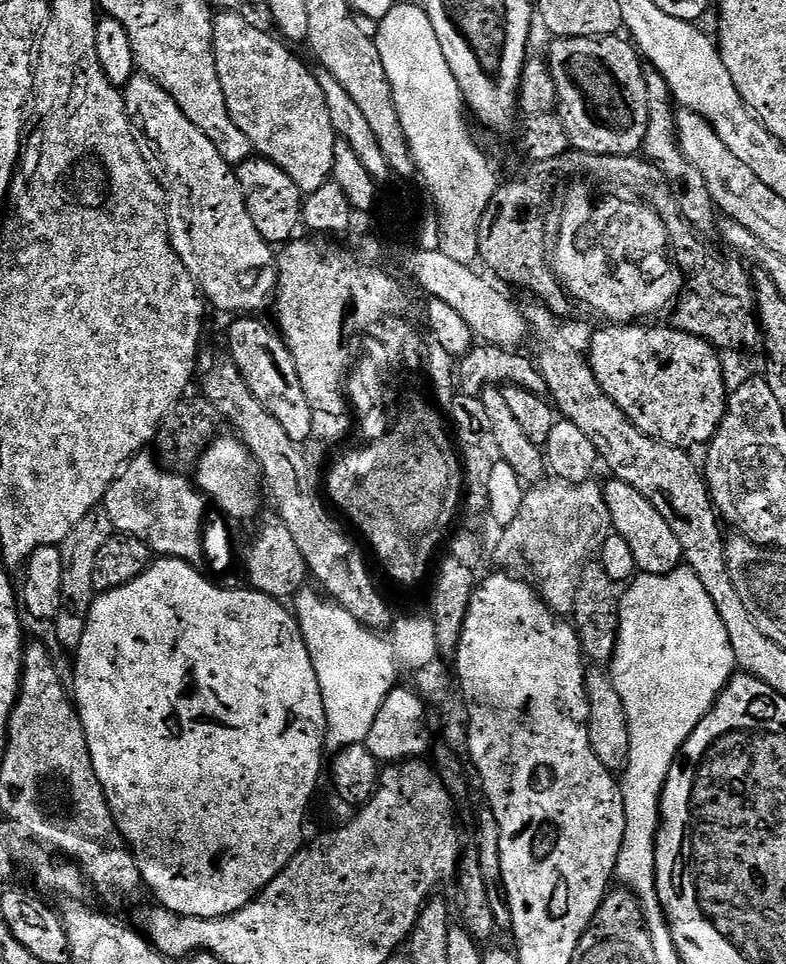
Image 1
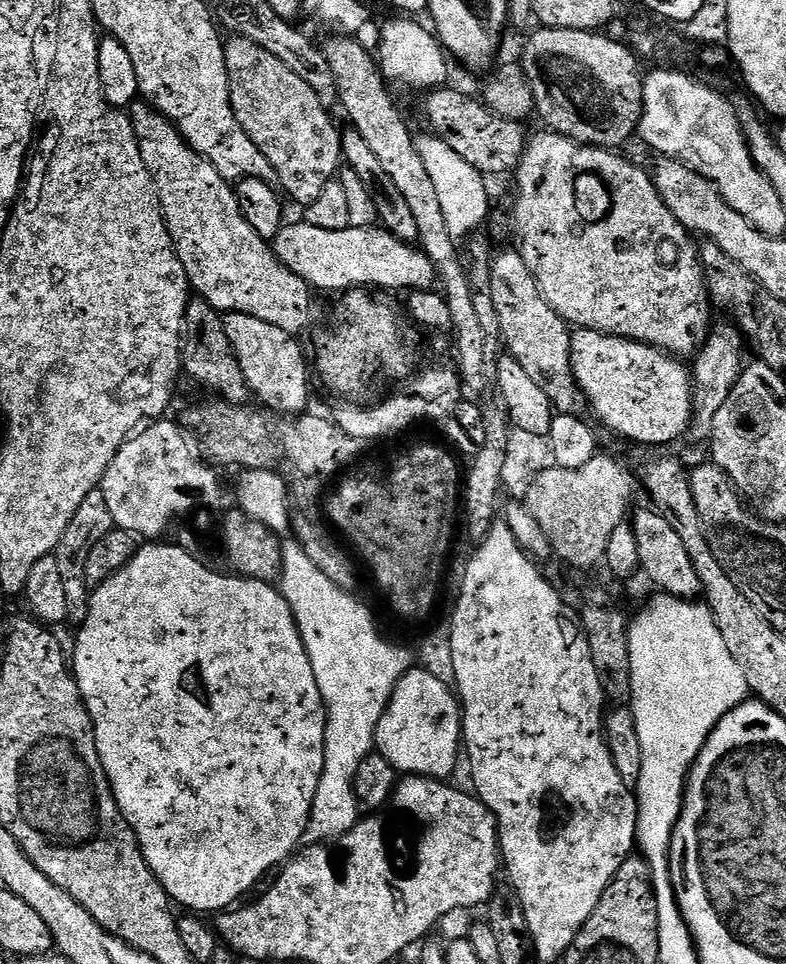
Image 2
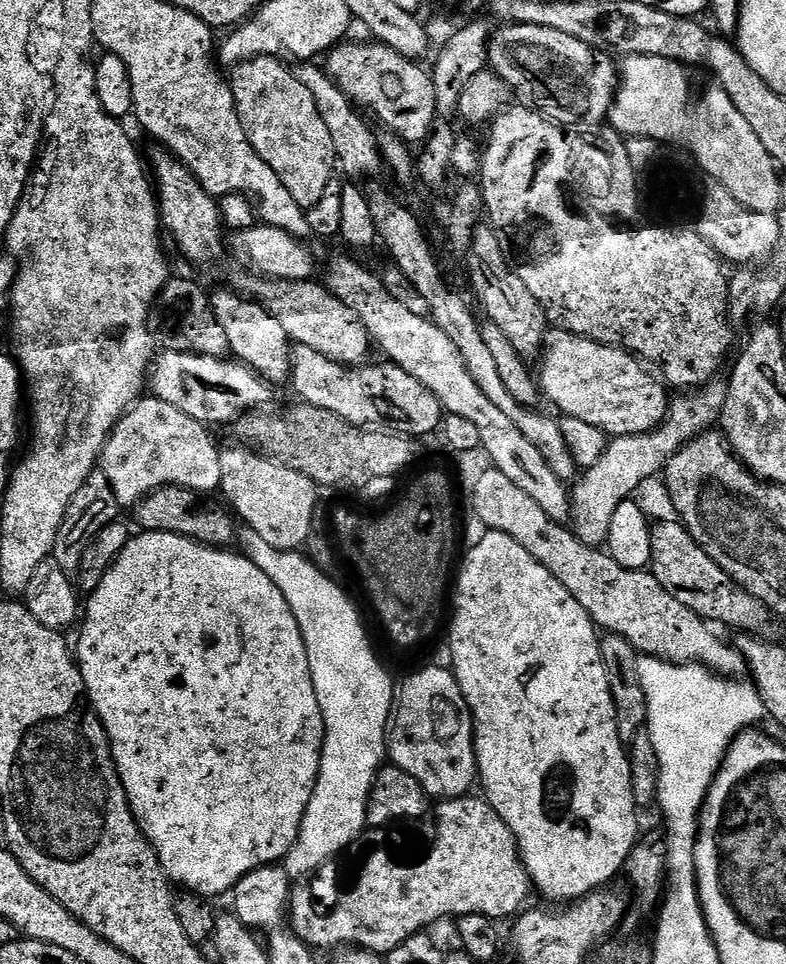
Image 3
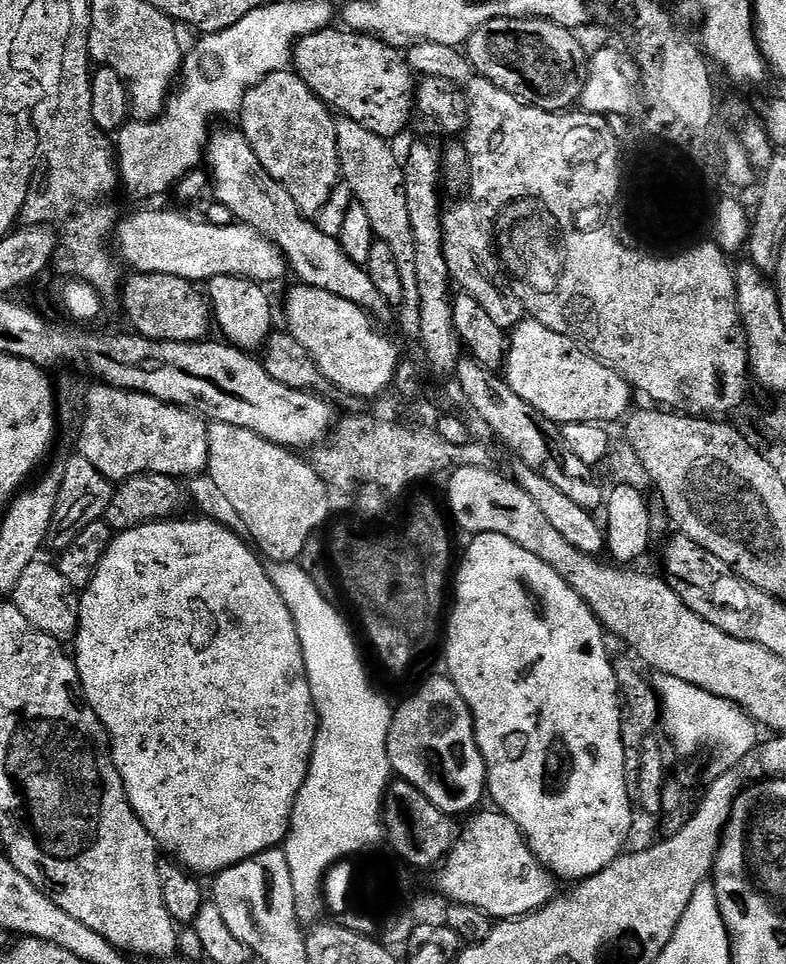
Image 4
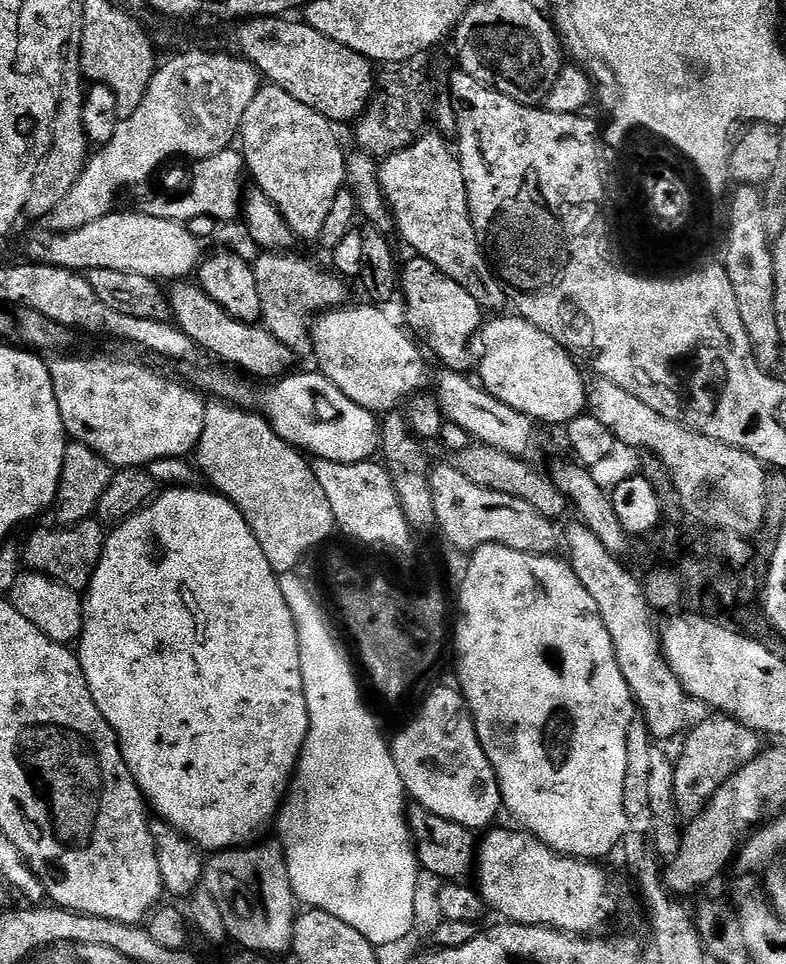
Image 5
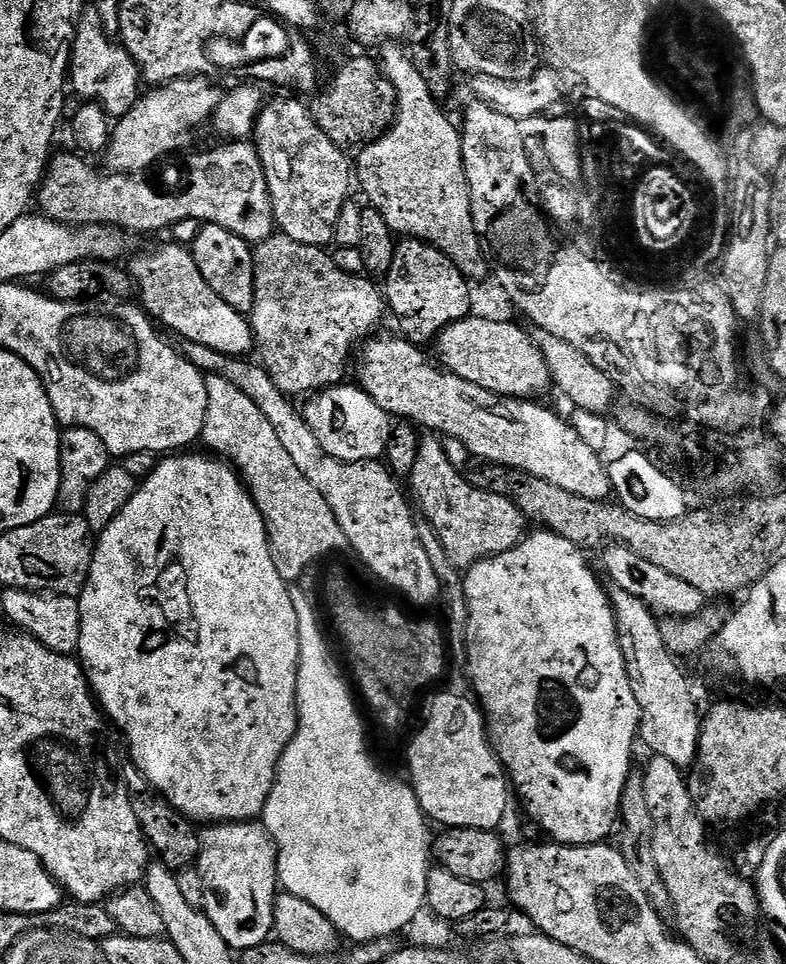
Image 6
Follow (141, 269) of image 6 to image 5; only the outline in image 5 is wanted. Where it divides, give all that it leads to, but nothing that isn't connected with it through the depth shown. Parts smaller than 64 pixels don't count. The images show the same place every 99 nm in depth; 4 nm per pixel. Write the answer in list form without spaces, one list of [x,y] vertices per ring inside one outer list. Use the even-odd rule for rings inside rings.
[[[173,283],[166,295],[174,323],[186,334],[190,334],[190,338],[194,338],[201,353],[208,355],[209,352],[210,355],[217,356],[221,365],[231,366],[249,377],[257,376],[263,382],[275,382],[293,371],[294,353],[282,342],[278,342],[278,338],[274,338],[268,328],[259,323],[247,324],[234,318],[226,309],[218,306],[218,302],[210,298],[210,294],[203,291],[199,283]]]

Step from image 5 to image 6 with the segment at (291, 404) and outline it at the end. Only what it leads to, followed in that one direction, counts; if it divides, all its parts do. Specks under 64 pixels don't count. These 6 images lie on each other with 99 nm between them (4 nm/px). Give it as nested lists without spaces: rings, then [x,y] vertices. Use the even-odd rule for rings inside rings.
[[[355,383],[335,384],[332,388],[321,388],[309,395],[302,411],[304,420],[314,430],[322,450],[342,462],[380,460],[386,450],[390,431],[390,417],[387,412],[363,392]]]

